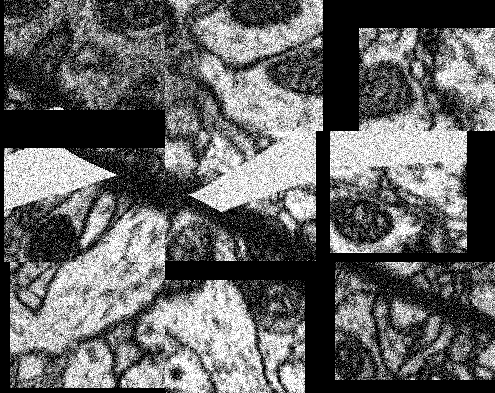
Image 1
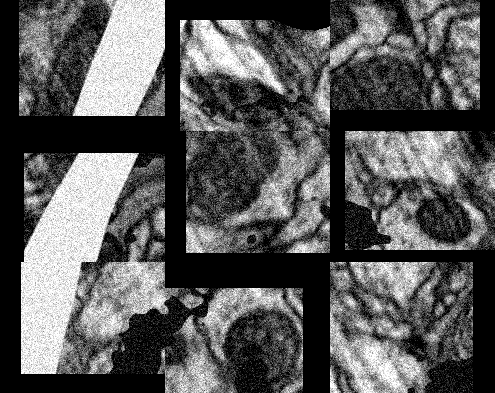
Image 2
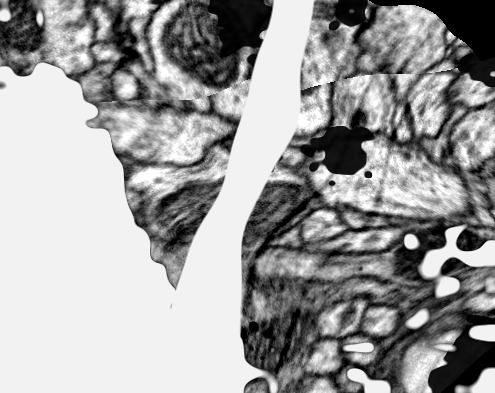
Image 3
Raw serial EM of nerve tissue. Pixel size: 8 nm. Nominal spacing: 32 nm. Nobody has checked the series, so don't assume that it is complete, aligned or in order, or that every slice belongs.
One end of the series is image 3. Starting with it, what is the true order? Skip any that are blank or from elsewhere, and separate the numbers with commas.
3, 2, 1

